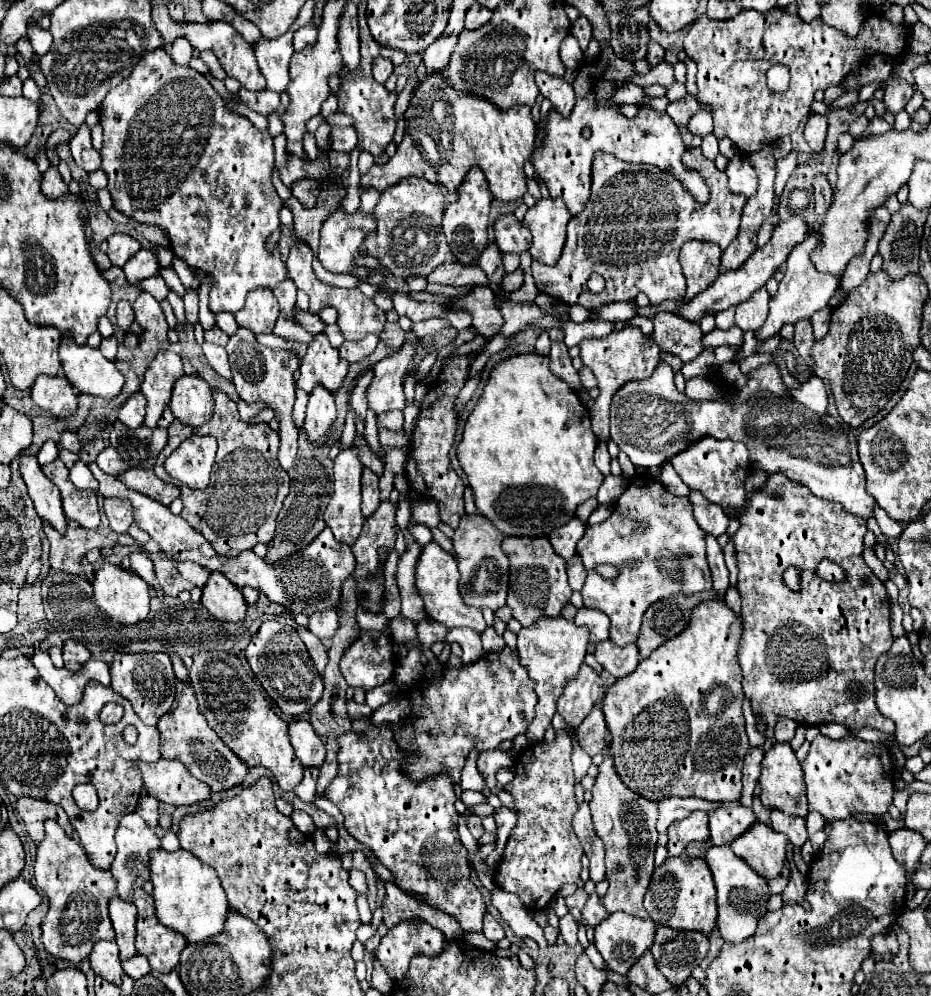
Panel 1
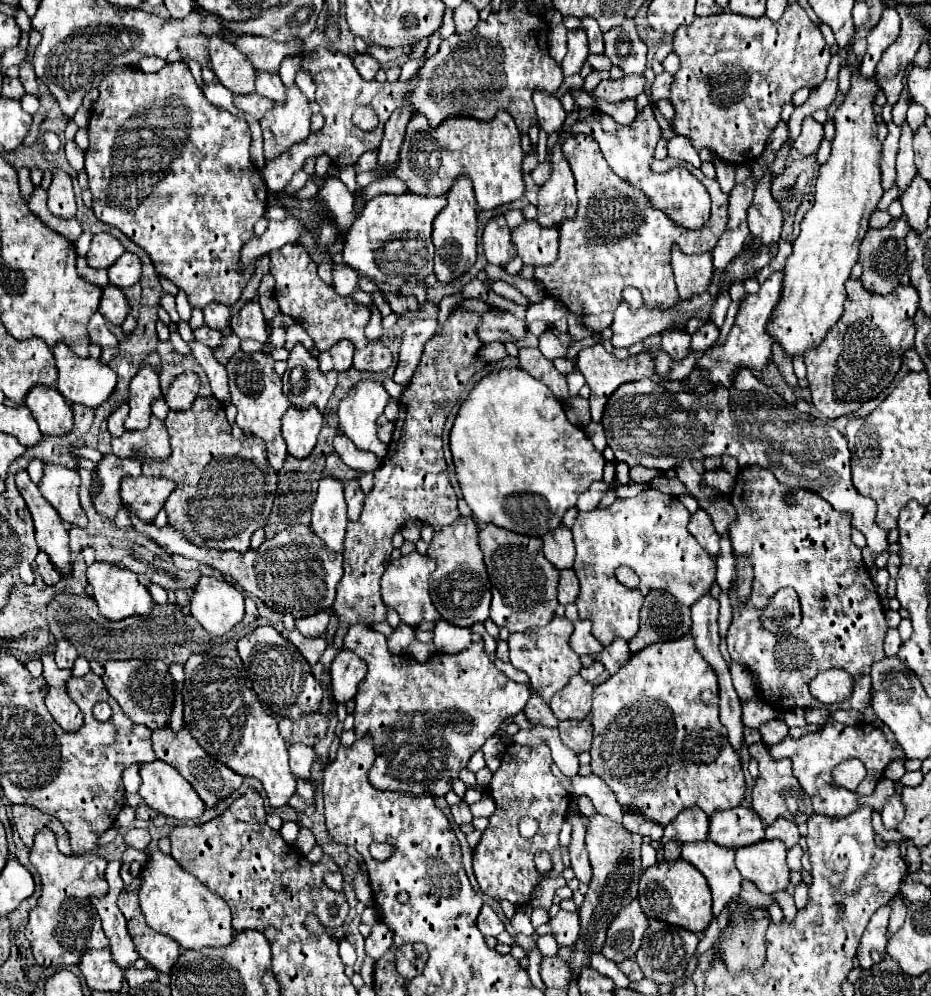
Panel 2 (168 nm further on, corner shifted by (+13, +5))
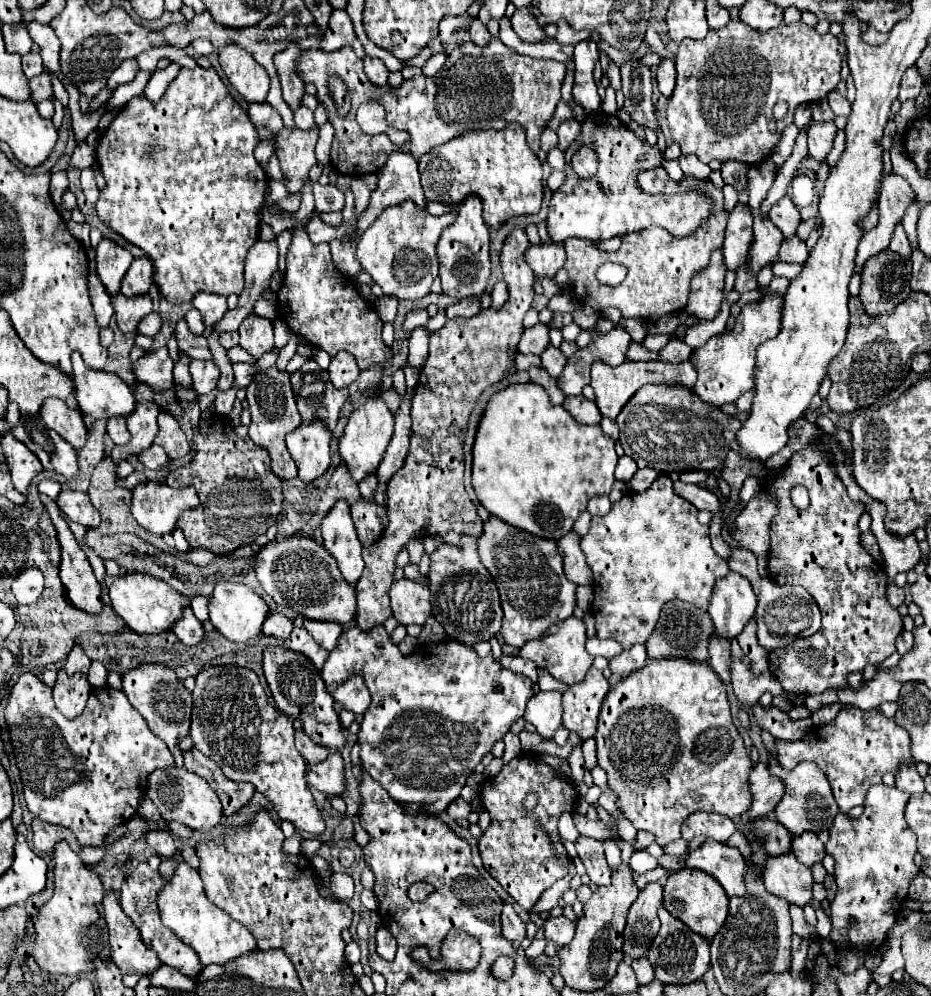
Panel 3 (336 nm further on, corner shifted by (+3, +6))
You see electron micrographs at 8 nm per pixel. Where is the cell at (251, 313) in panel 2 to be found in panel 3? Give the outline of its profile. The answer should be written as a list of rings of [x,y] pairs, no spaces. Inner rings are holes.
[[[250,314],[246,322],[238,328],[240,332],[240,346],[258,360],[264,352],[270,352],[274,346],[274,326],[270,320]]]

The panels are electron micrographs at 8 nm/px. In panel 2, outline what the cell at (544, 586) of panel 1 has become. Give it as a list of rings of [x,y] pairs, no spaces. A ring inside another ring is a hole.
[[[486,525],[480,531],[480,549],[484,553],[484,563],[492,583],[492,621],[508,627],[510,633],[526,631],[530,627],[544,627],[554,617],[558,607],[556,587],[560,571],[544,557],[542,539],[518,535],[496,525]]]

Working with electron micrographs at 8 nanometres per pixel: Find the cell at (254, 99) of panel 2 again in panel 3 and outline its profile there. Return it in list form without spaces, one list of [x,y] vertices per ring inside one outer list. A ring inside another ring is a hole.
[[[264,102],[264,104],[250,104],[248,116],[250,116],[252,124],[264,126],[264,128],[272,130],[274,134],[282,130],[282,118],[280,118],[280,114],[268,102]]]

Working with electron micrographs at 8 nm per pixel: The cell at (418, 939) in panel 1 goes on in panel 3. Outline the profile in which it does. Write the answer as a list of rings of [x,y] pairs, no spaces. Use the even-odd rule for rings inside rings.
[[[380,928],[380,930],[376,932],[376,944],[378,944],[376,952],[378,952],[384,960],[392,960],[392,958],[394,958],[394,954],[396,954],[396,942],[394,942],[394,936],[390,934],[390,930]]]

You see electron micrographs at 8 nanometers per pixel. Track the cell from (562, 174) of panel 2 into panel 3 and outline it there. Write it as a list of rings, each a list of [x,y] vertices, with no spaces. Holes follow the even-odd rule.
[[[606,112],[590,114],[588,122],[582,122],[582,130],[590,130],[590,148],[600,156],[598,172],[590,180],[582,180],[566,164],[564,184],[552,194],[548,204],[548,236],[552,242],[564,242],[572,236],[586,238],[592,242],[608,240],[614,236],[624,236],[628,232],[638,232],[646,226],[662,226],[674,236],[690,236],[696,226],[710,216],[710,200],[702,192],[652,196],[636,186],[636,174],[640,170],[654,168],[662,162],[658,148],[648,146],[638,140],[632,130],[628,130],[616,116]]]

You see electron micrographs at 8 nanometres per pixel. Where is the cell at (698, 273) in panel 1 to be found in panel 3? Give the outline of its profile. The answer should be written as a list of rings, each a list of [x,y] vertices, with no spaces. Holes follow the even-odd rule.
[[[714,250],[710,256],[710,266],[692,282],[692,292],[686,304],[688,316],[696,316],[700,320],[712,320],[718,316],[724,294],[724,276],[726,264],[722,250]]]

